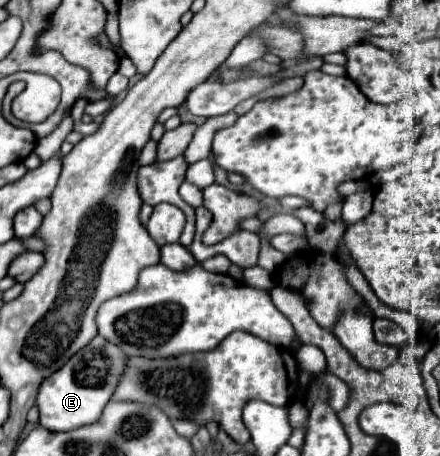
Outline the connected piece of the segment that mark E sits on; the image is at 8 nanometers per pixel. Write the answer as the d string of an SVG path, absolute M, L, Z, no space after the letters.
M96 335L62 369L42 381L36 399L40 409L40 425L50 431L72 431L96 423L102 409L112 399L122 373L126 371L126 361L128 355L122 353L118 345Z

